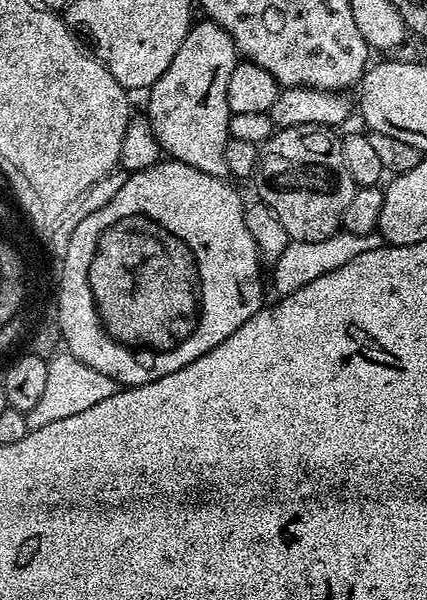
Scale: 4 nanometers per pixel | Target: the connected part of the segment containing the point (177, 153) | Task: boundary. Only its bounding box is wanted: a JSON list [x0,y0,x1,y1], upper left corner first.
[145,18,240,178]

